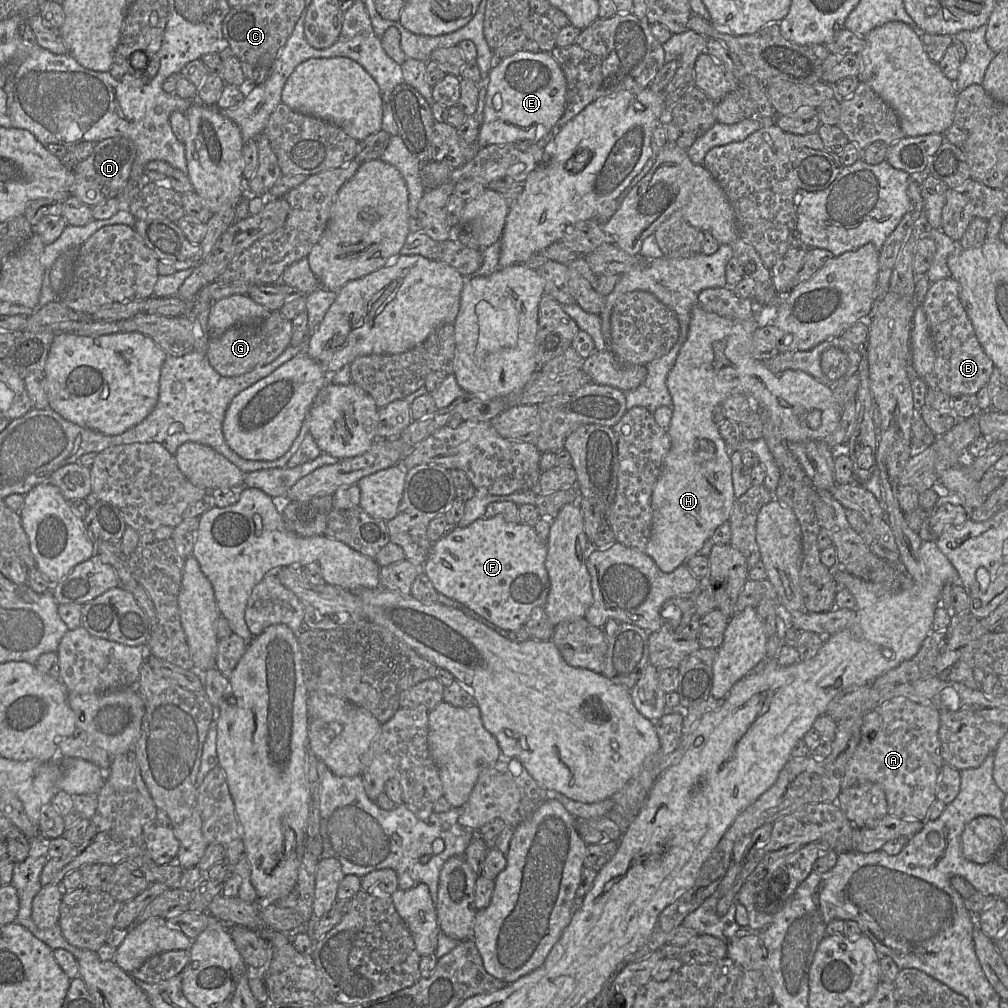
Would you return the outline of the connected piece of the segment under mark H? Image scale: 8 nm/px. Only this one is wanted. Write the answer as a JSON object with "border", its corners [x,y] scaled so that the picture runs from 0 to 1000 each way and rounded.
{"border":[[[747,299],[747,314],[740,318],[727,318],[718,314],[715,314],[709,311],[698,308],[693,302],[689,303],[686,309],[686,315],[684,320],[683,333],[679,341],[677,342],[670,361],[665,367],[662,373],[662,384],[667,395],[667,414],[665,422],[662,426],[662,431],[666,438],[666,443],[662,451],[660,452],[656,468],[653,476],[650,480],[647,489],[646,503],[647,503],[647,522],[644,537],[642,539],[640,549],[648,555],[653,563],[659,568],[666,568],[675,561],[681,560],[683,556],[688,554],[694,545],[696,545],[698,539],[704,535],[710,524],[719,518],[723,517],[724,510],[729,499],[730,493],[728,491],[727,477],[726,477],[726,458],[724,454],[724,446],[721,443],[719,438],[716,436],[712,422],[706,416],[707,406],[711,402],[715,402],[716,399],[726,392],[739,393],[744,401],[749,404],[759,404],[765,412],[769,422],[774,427],[776,433],[781,438],[797,438],[806,437],[818,438],[823,432],[825,432],[833,424],[833,415],[835,406],[829,399],[826,388],[824,385],[814,380],[800,369],[794,367],[779,367],[775,370],[765,369],[757,358],[747,355],[744,351],[744,343],[747,330],[752,326],[752,318],[750,317],[751,304]]]}

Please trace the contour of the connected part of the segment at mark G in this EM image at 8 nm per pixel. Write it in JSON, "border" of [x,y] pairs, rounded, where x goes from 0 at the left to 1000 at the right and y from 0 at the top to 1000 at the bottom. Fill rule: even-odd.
{"border":[[[272,308],[258,319],[235,322],[219,333],[206,338],[205,355],[209,363],[220,373],[233,374],[248,369],[254,364],[269,360],[288,342],[291,330],[290,319]]]}

